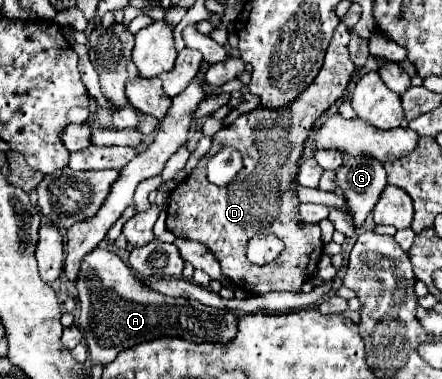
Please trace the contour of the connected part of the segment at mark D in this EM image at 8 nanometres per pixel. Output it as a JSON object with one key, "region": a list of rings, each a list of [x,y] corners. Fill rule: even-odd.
{"region":[[[339,22],[315,82],[289,108],[255,108],[253,112],[239,116],[229,128],[219,130],[213,136],[213,144],[207,156],[201,158],[193,174],[171,192],[171,204],[167,208],[167,230],[171,230],[175,236],[203,242],[219,260],[223,274],[249,294],[261,296],[273,290],[299,292],[301,284],[317,270],[319,256],[323,254],[321,230],[317,224],[299,220],[295,180],[303,144],[309,132],[313,130],[319,116],[343,96],[343,90],[355,72],[347,48],[349,38],[351,36],[345,22]],[[223,146],[231,146],[241,152],[243,170],[229,184],[215,186],[207,180],[207,160]],[[265,228],[271,228],[271,232],[283,240],[285,248],[273,262],[257,266],[247,260],[247,242],[255,232]]]}

